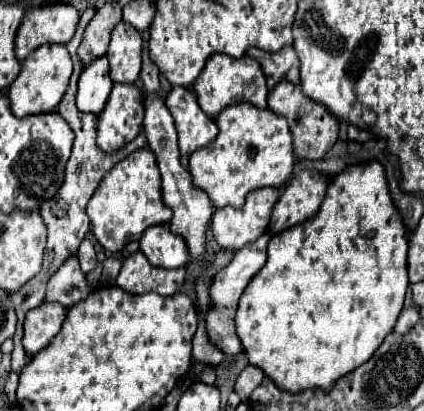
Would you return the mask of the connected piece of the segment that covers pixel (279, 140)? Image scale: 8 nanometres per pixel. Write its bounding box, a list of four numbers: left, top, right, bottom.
[189,102,295,208]

